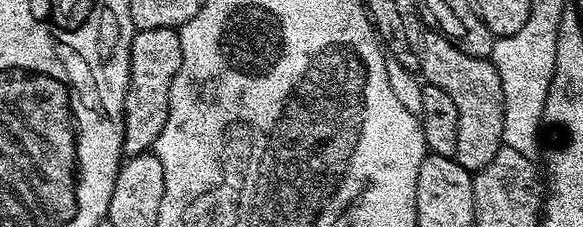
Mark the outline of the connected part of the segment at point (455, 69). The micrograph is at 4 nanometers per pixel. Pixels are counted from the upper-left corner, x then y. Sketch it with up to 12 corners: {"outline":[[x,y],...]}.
{"outline":[[435,31],[419,76],[458,111],[456,162],[473,175],[504,144],[502,79]]}

